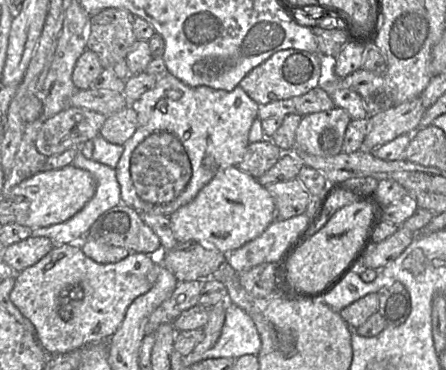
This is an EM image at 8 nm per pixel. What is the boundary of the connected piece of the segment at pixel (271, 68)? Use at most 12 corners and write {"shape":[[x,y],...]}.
{"shape":[[280,50],[239,87],[258,105],[323,84],[319,53]]}

